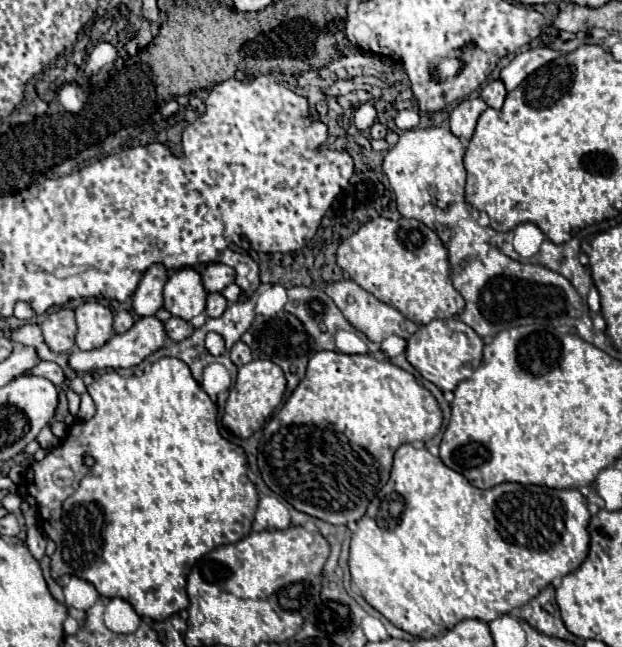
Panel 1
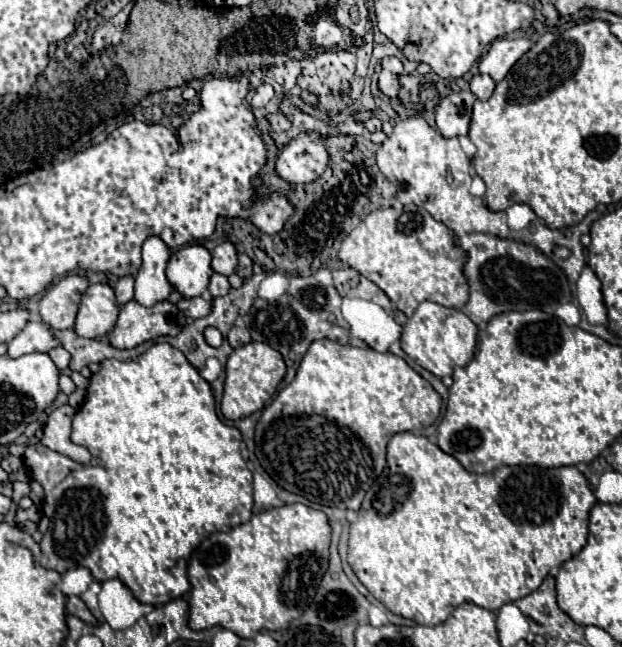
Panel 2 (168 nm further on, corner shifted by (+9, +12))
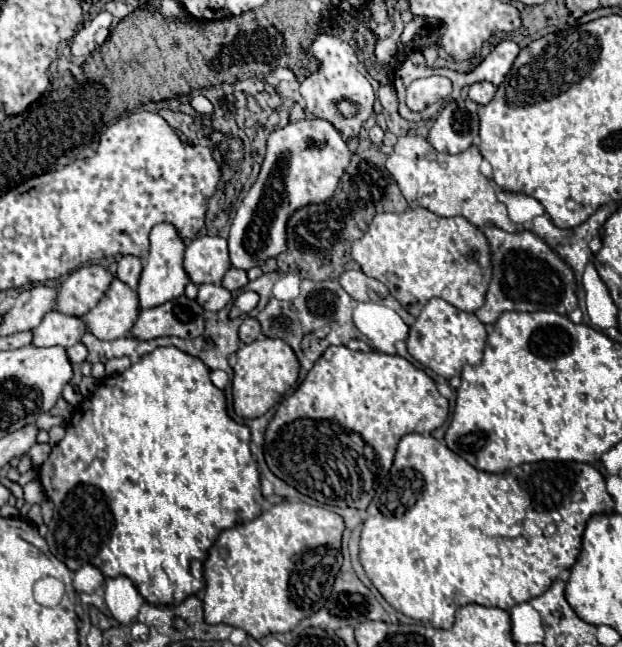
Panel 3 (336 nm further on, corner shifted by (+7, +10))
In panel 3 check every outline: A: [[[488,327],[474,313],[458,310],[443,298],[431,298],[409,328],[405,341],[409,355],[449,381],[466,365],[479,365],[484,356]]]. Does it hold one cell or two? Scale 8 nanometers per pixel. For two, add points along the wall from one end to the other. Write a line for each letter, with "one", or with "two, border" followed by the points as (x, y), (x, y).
A: one

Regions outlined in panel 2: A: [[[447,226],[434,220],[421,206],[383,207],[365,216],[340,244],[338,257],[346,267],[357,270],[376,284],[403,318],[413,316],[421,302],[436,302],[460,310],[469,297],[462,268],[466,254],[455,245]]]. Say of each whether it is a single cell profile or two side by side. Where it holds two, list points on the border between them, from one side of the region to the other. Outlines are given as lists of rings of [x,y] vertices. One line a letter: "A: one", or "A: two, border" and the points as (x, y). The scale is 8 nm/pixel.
A: one

